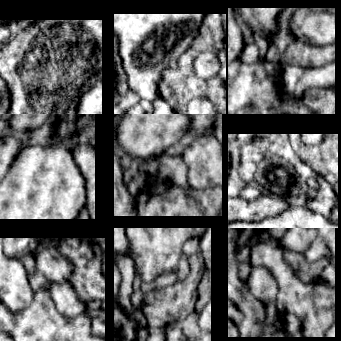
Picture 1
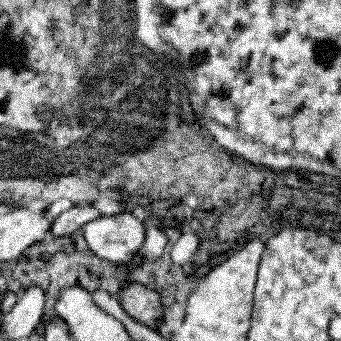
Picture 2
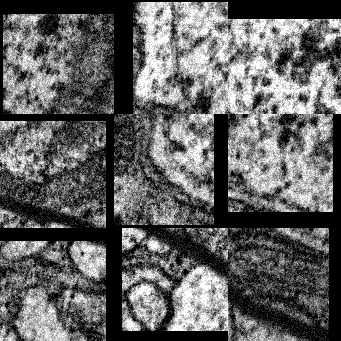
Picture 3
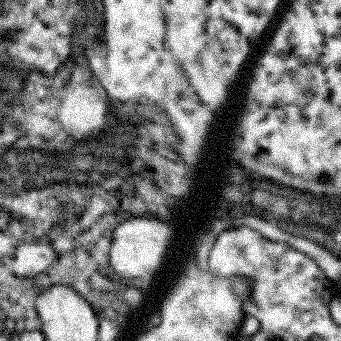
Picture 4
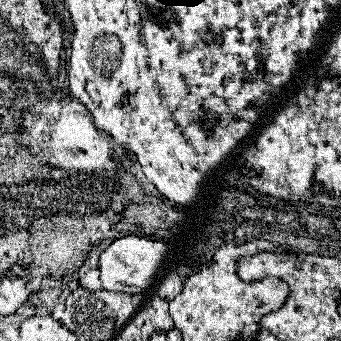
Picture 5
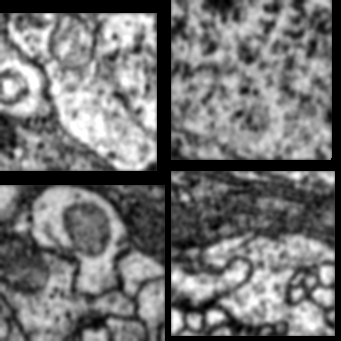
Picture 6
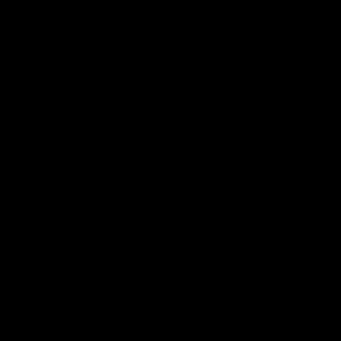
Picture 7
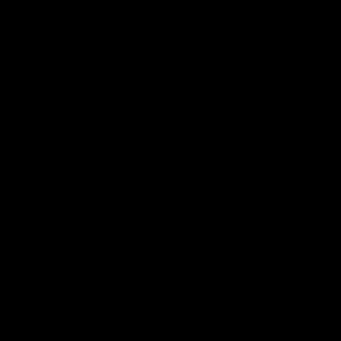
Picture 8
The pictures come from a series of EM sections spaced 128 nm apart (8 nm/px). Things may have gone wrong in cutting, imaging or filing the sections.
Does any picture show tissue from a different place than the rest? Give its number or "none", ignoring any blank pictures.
1

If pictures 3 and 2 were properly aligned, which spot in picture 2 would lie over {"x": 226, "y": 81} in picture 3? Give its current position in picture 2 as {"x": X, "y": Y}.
{"x": 205, "y": 40}

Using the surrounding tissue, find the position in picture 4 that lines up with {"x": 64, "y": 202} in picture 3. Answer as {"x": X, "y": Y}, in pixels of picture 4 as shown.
{"x": 95, "y": 172}

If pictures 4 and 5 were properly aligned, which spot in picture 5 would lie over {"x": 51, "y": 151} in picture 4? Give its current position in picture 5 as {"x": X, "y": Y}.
{"x": 48, "y": 181}

